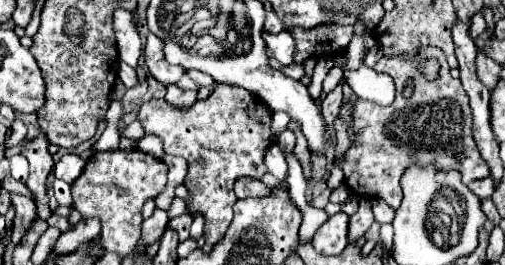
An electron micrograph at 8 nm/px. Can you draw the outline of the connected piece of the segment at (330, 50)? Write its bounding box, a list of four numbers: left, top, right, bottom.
[289,26,353,62]

